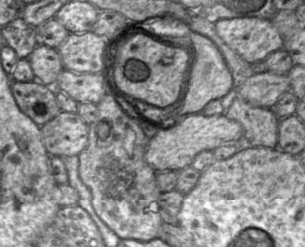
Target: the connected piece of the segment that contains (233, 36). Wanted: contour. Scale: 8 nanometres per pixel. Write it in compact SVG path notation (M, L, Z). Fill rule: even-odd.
M240 17L215 23L217 35L243 60L252 64L283 49L284 38L270 19Z

